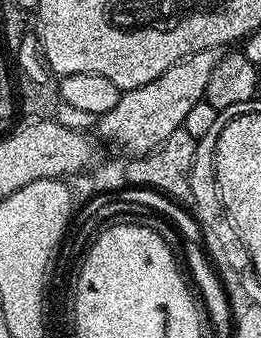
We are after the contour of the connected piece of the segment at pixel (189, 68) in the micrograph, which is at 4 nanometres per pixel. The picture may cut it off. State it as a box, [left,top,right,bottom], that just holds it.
[94,49,222,159]

